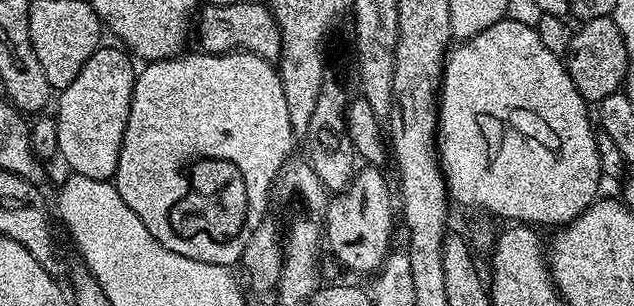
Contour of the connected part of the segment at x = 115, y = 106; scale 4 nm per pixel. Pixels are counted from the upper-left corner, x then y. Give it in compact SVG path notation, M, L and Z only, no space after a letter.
M99 47L94 50L77 78L59 90L55 102L59 156L64 156L72 173L86 175L86 179L106 181L115 178L122 139L126 135L126 123L130 119L130 99L137 70L132 69L133 58L123 48L115 48Z

